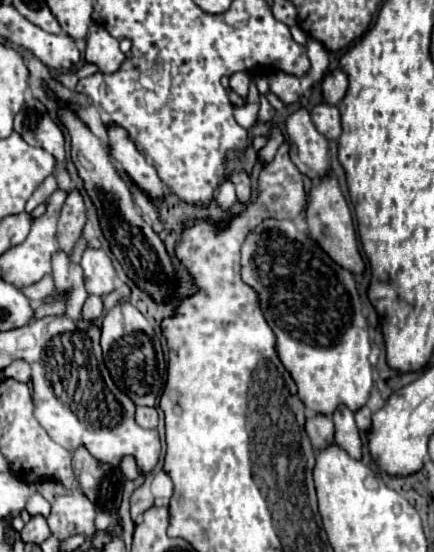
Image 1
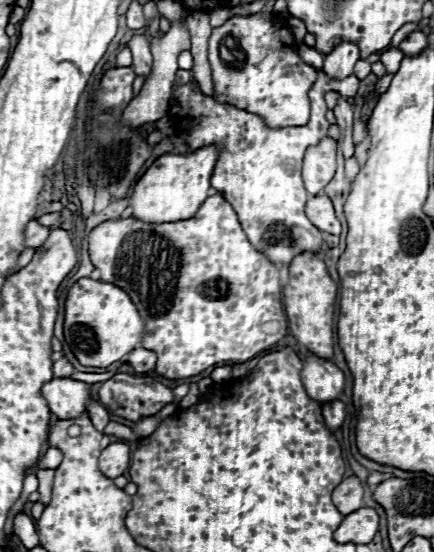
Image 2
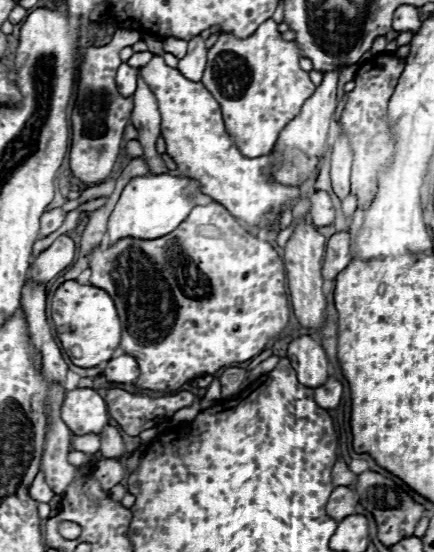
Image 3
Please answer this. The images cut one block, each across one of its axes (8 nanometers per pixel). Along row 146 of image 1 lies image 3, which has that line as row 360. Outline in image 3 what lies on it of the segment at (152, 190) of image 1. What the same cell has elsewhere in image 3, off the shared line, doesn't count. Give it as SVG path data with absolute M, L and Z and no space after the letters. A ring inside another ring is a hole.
M122 354L118 358L112 358L104 370L104 376L110 380L110 382L120 382L120 384L130 384L138 378L140 370L138 370L138 364L132 356L128 354Z

